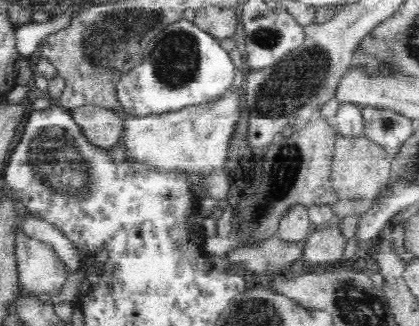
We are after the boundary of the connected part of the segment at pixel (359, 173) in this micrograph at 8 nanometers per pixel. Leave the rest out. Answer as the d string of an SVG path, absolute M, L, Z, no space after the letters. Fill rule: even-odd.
M338 133L331 166L330 180L339 199L374 199L382 194L391 176L389 155L382 146L364 136L344 137Z

